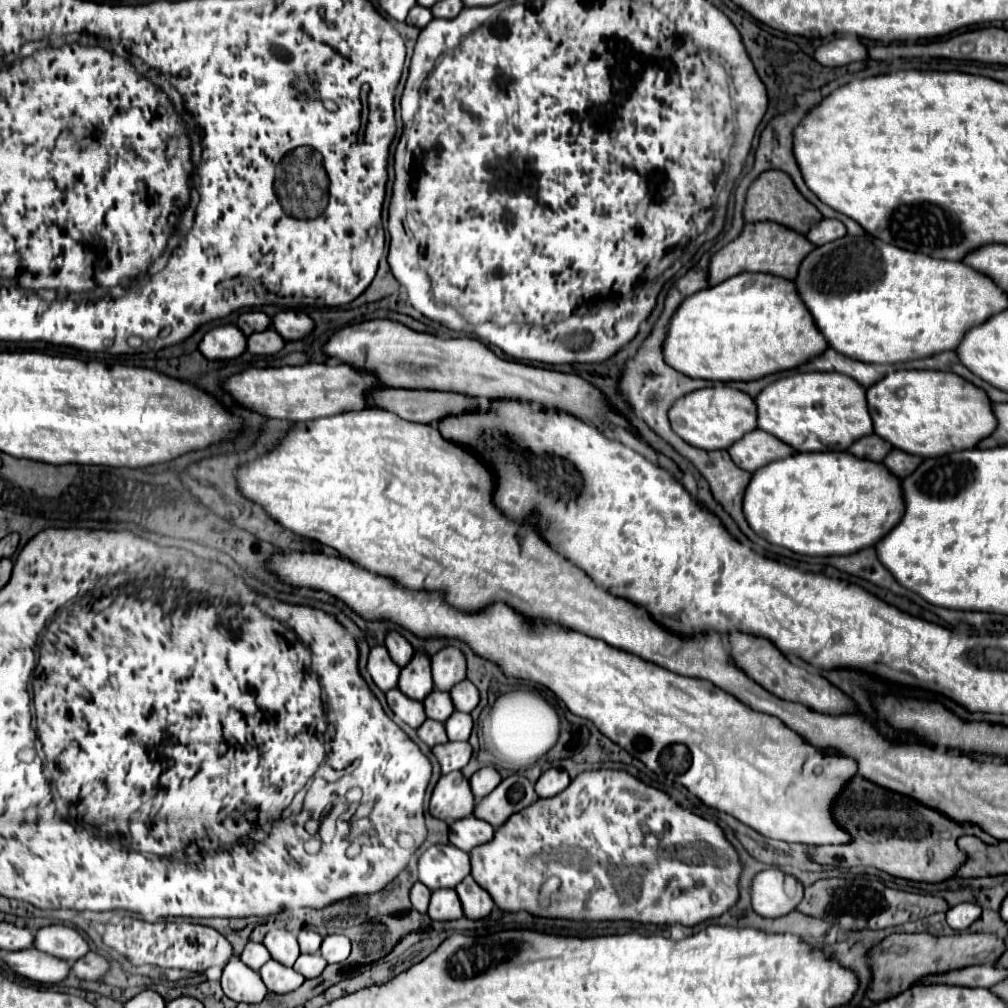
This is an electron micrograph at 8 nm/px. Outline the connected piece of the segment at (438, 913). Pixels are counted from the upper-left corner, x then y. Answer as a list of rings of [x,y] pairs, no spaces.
[[[439,888],[431,894],[427,914],[433,920],[457,920],[463,916],[459,896],[453,888]]]

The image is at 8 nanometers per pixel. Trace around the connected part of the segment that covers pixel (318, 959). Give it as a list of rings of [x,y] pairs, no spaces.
[[[315,952],[315,954],[301,954],[293,968],[305,978],[317,978],[325,966],[327,966],[325,958],[319,952]]]

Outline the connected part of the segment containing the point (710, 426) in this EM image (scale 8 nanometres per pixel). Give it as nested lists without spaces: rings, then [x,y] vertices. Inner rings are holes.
[[[713,386],[693,390],[681,396],[667,412],[673,432],[687,444],[701,450],[721,450],[729,448],[733,442],[743,438],[747,432],[755,430],[755,406],[751,406],[751,396],[741,390],[727,386]]]

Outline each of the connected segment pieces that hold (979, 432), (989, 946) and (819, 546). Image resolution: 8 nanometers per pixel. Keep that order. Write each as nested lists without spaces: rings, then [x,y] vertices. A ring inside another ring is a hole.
[[[895,370],[883,380],[867,388],[867,408],[873,420],[873,432],[907,454],[921,458],[937,458],[939,454],[949,454],[951,450],[973,448],[981,438],[995,430],[995,418],[991,418],[991,402],[987,394],[963,380],[953,372],[937,370]]]
[[[893,934],[871,950],[873,986],[867,992],[873,1002],[889,1000],[933,974],[947,974],[975,964],[997,962],[1005,952],[1003,938],[995,934],[955,934],[955,936],[931,936],[931,934]]]
[[[797,452],[753,472],[743,496],[743,514],[753,532],[775,546],[805,556],[833,556],[875,546],[901,520],[903,498],[899,478],[883,464],[861,460],[847,452]]]

